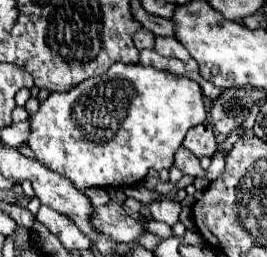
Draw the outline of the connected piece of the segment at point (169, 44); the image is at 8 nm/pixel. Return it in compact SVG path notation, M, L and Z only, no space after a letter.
M158 36L155 39L155 50L162 56L167 58L179 58L181 62L189 62L189 52L175 40L169 36Z

